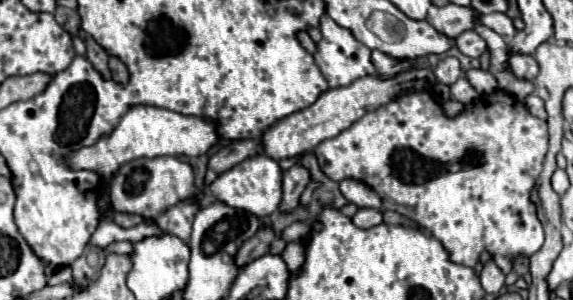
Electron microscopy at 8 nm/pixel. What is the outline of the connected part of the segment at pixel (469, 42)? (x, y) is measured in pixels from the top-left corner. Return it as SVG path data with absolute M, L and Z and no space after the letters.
M464 31L456 39L456 47L468 57L480 57L486 49L486 41L476 31Z

